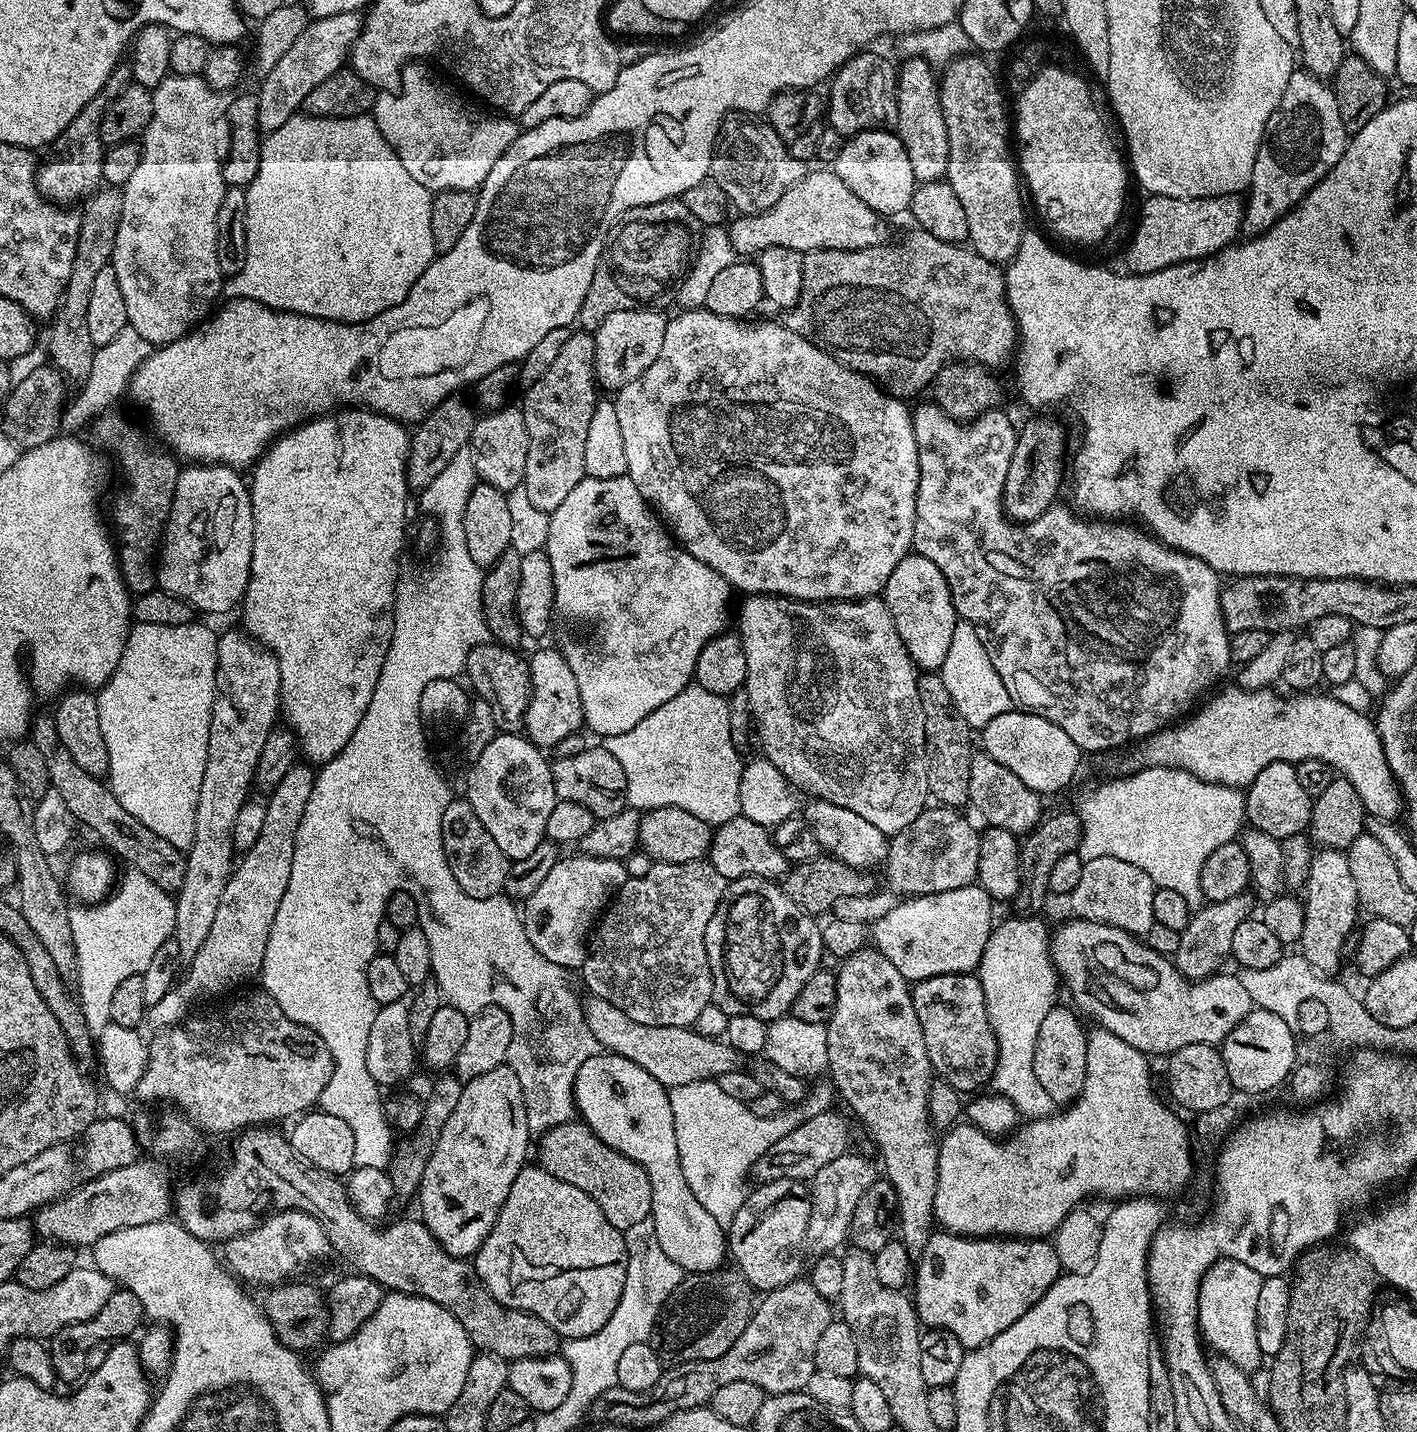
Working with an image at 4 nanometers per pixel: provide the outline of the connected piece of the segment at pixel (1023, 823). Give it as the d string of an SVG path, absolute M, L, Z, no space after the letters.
M980 750L973 755L970 762L970 798L968 804L980 811L985 825L994 828L1005 828L1014 833L1017 838L1023 837L1040 823L1046 809L1041 793L1030 790L1014 770L1006 770L1002 762L994 762L990 754Z

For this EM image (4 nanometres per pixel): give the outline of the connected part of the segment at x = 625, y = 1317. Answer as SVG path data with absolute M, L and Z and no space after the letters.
M651 1217L625 1229L624 1241L627 1250L627 1268L622 1296L606 1326L587 1336L590 1340L600 1342L602 1358L598 1360L602 1360L602 1366L614 1366L616 1372L618 1372L619 1356L623 1355L627 1347L644 1344L651 1339L665 1302L684 1277L683 1268L668 1259L658 1245L658 1236Z

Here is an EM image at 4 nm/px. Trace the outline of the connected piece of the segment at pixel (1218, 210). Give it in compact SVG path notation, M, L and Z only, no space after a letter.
M1149 195L1140 208L1136 229L1128 240L1124 260L1133 276L1145 276L1172 264L1202 260L1228 247L1241 235L1244 226L1245 201L1239 195L1206 198L1166 198Z

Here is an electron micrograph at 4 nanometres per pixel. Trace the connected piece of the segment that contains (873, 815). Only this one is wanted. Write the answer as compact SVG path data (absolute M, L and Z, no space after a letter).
M752 594L740 608L740 628L738 635L746 650L746 682L743 691L746 693L748 707L754 721L755 731L760 732L760 744L764 747L763 759L770 761L788 779L797 793L805 797L834 802L834 806L846 806L846 810L854 810L854 814L862 814L866 822L874 822L889 836L910 826L918 814L929 807L928 771L926 770L926 730L922 718L922 698L918 690L916 677L918 669L908 656L902 638L898 638L898 630L894 630L894 618L890 618L890 610L883 599L867 600L829 600L827 602L809 602L791 600L789 596L762 596Z

